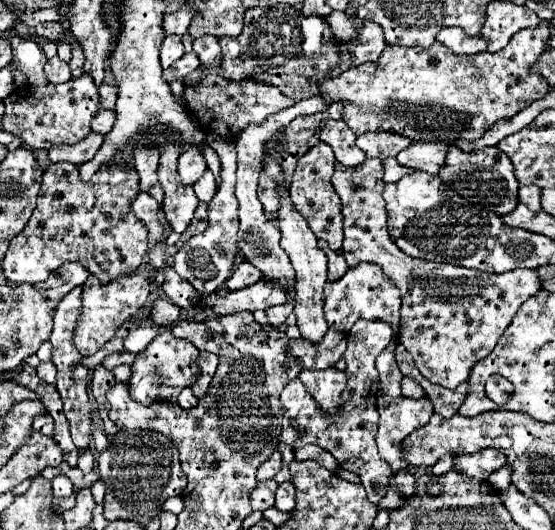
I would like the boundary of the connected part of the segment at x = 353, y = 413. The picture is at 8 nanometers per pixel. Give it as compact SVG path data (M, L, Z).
M359 320L347 334L347 350L345 350L345 374L347 374L347 388L343 390L343 414L337 418L329 418L321 414L313 396L307 392L299 378L293 378L281 392L283 402L283 430L279 436L281 444L287 444L291 450L303 448L305 444L317 444L323 450L331 452L333 458L339 462L341 468L355 472L361 478L361 484L367 490L367 498L373 504L385 496L391 480L391 470L385 460L377 454L375 432L377 432L377 382L379 374L375 368L375 358L393 342L393 328L387 322L371 322Z

